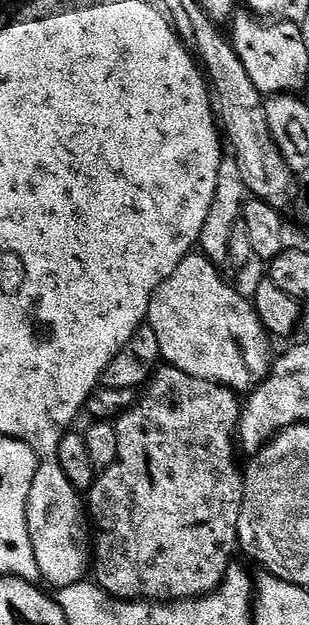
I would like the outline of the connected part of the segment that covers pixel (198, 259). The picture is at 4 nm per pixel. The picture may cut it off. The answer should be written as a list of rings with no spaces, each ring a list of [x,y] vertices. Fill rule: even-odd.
[[[191,254],[185,256],[180,262],[180,266],[176,266],[176,270],[172,270],[172,274],[166,279],[161,286],[154,291],[154,297],[150,303],[150,314],[148,317],[148,327],[156,330],[156,338],[160,342],[160,354],[163,361],[169,367],[176,370],[184,370],[184,374],[192,374],[192,378],[204,378],[211,380],[217,384],[223,384],[226,388],[234,389],[235,393],[246,394],[258,387],[263,380],[270,374],[272,367],[272,355],[270,356],[271,337],[268,335],[265,328],[262,326],[262,317],[258,315],[257,310],[254,309],[253,303],[249,299],[246,300],[234,288],[229,288],[226,285],[226,280],[221,276],[219,265],[213,264],[206,256],[201,254]]]

